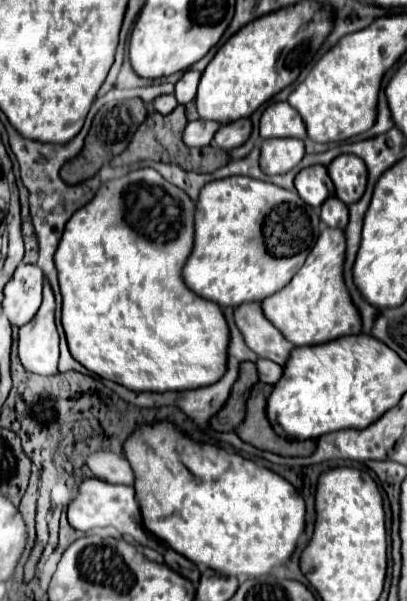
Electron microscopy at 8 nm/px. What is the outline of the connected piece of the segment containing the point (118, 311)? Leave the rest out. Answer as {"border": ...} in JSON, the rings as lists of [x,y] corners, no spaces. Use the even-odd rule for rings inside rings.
{"border":[[[146,167],[138,171],[130,171],[128,175],[120,179],[112,179],[106,185],[100,187],[96,197],[78,209],[70,221],[66,223],[66,231],[60,239],[60,245],[54,255],[54,263],[58,269],[58,281],[60,281],[60,291],[62,291],[62,325],[66,331],[68,347],[72,357],[82,363],[88,371],[100,375],[102,379],[110,379],[126,389],[132,391],[154,391],[154,393],[164,393],[164,391],[186,391],[186,389],[198,389],[206,387],[210,383],[216,383],[224,373],[226,373],[226,347],[228,347],[228,325],[222,315],[222,309],[218,303],[206,301],[192,293],[184,281],[182,281],[182,267],[192,251],[194,245],[194,203],[186,199],[186,193],[178,189],[176,185],[170,185],[158,171]]]}

